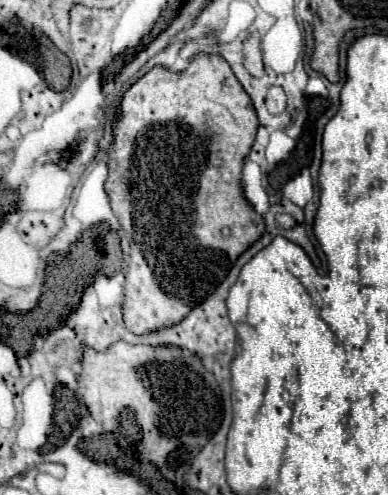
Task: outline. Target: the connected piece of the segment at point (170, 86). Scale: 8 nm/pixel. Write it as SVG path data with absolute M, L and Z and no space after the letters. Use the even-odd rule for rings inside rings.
M200 54L190 62L190 66L184 72L178 72L178 74L170 72L162 66L154 66L124 94L122 104L120 104L120 120L114 124L114 150L108 158L110 174L106 180L106 190L110 196L112 210L114 210L116 218L120 220L124 232L128 234L126 238L130 242L130 260L126 266L126 284L124 284L124 294L126 294L124 324L130 332L150 334L150 332L156 332L156 330L162 330L162 328L182 322L194 306L202 304L218 288L218 284L226 278L230 266L234 266L234 262L238 260L238 256L244 254L256 240L262 238L262 234L266 230L264 218L260 214L256 214L256 210L246 202L246 198L242 196L242 186L240 186L242 164L244 164L244 158L248 156L252 142L256 138L256 128L258 128L258 118L256 118L254 106L250 102L250 96L244 92L244 88L232 74L228 62L220 56ZM218 252L224 252L230 258L230 262L220 262Z

